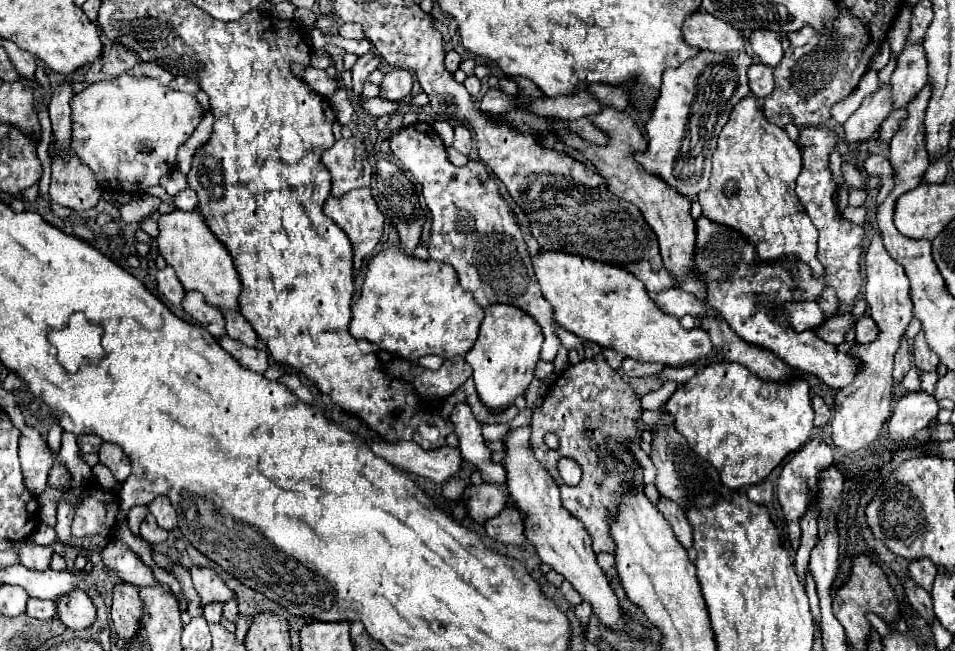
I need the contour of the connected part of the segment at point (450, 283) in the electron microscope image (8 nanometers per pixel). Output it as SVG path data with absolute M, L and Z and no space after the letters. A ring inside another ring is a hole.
M388 248L368 262L362 292L352 304L350 334L356 338L364 338L376 346L382 346L382 350L412 362L420 360L426 354L438 354L446 360L450 356L464 356L474 346L482 318L482 308L478 308L478 304L472 302L470 292L466 292L458 284L458 276L454 268L450 268L450 264L434 260L422 262L418 258L408 258L400 248Z

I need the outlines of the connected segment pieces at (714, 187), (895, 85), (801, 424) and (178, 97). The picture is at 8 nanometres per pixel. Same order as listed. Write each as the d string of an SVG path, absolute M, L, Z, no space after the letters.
M746 96L746 100L738 102L730 114L730 120L724 124L718 146L712 156L714 168L710 176L710 188L698 194L698 202L704 210L704 216L712 222L724 224L738 234L742 234L752 246L758 260L778 260L778 258L794 258L798 264L806 264L812 270L814 278L824 278L826 270L816 258L816 244L818 244L818 230L808 218L802 202L796 196L796 178L802 168L802 156L798 146L788 138L788 134L778 128L770 126L770 122L762 116L758 100L754 96Z
M904 48L890 80L894 108L904 108L926 86L926 72L926 54L922 48Z
M726 360L700 366L694 378L678 386L678 390L664 404L664 410L674 416L674 428L688 440L690 448L718 470L722 484L730 490L742 490L762 482L786 458L786 454L798 450L810 440L814 428L814 410L806 380L794 380L790 384L762 382L746 366Z
M122 74L112 80L94 82L76 94L70 100L72 108L72 144L70 152L86 164L106 192L146 192L146 188L160 182L164 174L168 174L176 164L176 152L180 144L184 144L198 122L202 120L202 108L196 96L182 94L162 86L158 80L150 80L146 76L134 78L130 74Z

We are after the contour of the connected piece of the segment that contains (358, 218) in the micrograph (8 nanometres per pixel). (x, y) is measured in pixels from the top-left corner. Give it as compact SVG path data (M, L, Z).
M358 188L358 190L350 192L350 196L346 196L342 200L334 200L330 196L326 200L326 204L324 204L324 214L328 218L332 218L350 236L352 248L354 248L354 268L358 272L360 266L362 266L362 262L364 262L364 258L366 258L366 254L370 254L376 248L376 244L380 242L380 238L382 238L384 216L382 216L382 212L376 206L376 200L372 198L370 188Z

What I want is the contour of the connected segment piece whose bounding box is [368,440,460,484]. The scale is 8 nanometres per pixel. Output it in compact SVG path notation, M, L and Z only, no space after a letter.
M368 442L370 450L392 466L430 478L438 484L452 478L460 470L460 450L442 446L424 450L416 442Z

